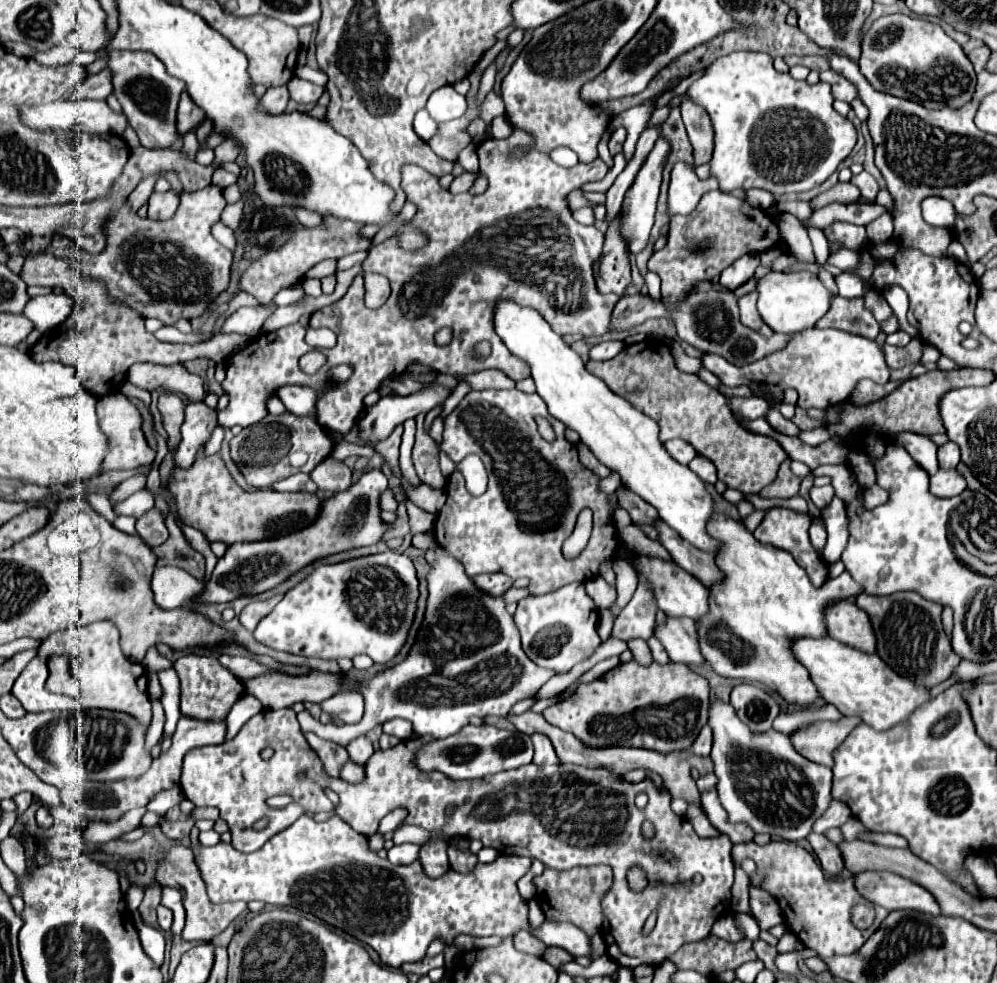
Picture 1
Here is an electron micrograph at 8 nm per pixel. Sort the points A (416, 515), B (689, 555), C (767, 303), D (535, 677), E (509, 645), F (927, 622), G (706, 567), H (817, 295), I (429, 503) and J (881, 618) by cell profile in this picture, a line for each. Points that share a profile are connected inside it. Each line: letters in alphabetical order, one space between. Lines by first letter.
A
B G
C H
D E
F J
I

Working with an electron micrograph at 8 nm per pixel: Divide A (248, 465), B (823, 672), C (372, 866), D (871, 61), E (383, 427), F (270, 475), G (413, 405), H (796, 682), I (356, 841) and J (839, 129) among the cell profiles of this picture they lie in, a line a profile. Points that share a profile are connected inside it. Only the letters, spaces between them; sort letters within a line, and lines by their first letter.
A F
B
C I
D
E G
H
J

